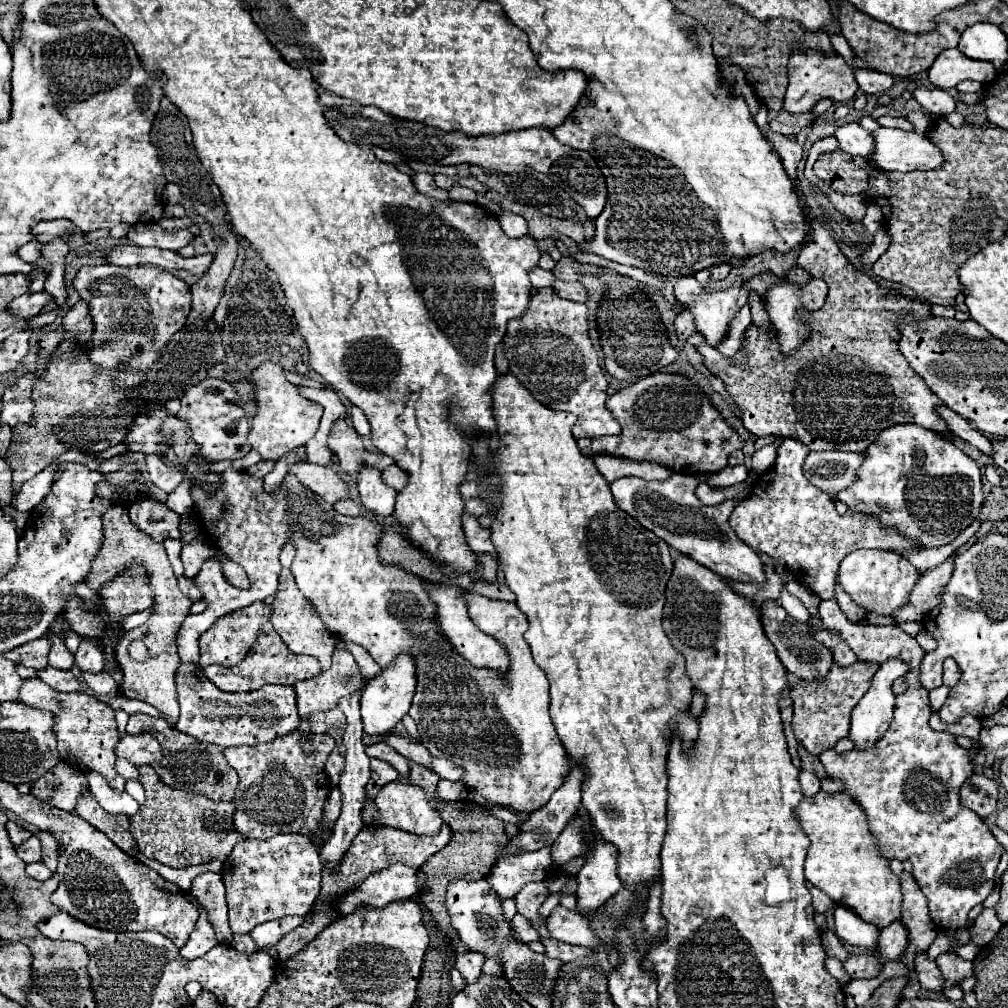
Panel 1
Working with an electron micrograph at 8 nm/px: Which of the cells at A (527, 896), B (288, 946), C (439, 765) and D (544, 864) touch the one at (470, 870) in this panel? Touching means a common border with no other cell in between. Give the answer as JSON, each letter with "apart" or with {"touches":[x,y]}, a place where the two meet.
{"A":"apart","B":{"touches":[440,848]},"C":{"touches":[435,774]},"D":{"touches":[493,868]}}

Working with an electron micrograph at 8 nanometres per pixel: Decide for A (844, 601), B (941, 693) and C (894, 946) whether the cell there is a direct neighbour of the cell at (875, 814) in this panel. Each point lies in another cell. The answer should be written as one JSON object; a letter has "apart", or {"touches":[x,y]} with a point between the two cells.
{"A":{"touches":[846,616]},"B":{"touches":[929,701]},"C":"apart"}

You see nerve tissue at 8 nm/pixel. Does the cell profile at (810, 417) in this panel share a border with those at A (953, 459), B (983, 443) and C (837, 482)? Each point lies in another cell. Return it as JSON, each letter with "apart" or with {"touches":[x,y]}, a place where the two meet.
{"A":{"touches":[905,423]},"B":{"touches":[942,418]},"C":{"touches":[838,450]}}

